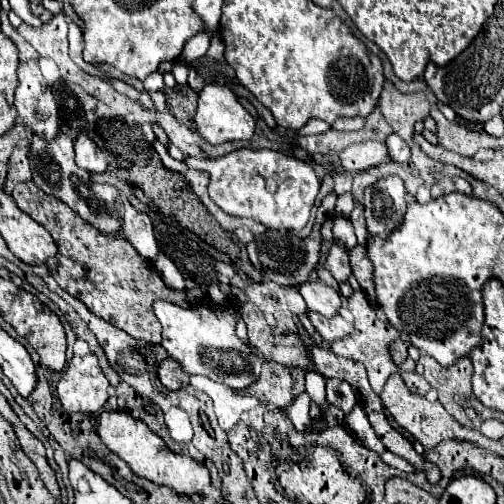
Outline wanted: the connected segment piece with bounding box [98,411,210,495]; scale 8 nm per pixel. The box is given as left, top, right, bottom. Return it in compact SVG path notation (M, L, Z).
M102 411L98 417L98 429L102 443L120 459L124 459L132 473L138 477L144 477L156 485L170 487L180 495L202 493L210 485L210 473L202 463L196 463L186 455L172 453L164 439L152 433L144 421L134 419L128 411Z

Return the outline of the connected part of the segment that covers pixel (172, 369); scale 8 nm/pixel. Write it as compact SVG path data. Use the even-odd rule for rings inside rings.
M164 359L158 367L158 377L162 381L162 385L170 391L174 389L180 389L180 387L186 387L188 385L188 373L184 373L180 369L180 365L174 361L174 359Z

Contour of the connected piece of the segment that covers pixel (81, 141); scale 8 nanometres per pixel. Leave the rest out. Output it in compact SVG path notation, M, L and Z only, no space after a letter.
M78 135L74 141L74 151L76 151L76 165L80 169L86 169L90 173L104 173L106 171L108 159L90 137Z

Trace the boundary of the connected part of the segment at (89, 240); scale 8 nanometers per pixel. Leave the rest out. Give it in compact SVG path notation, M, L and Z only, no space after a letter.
M32 181L18 183L12 191L12 197L16 205L44 229L48 229L56 241L58 255L46 261L48 271L56 283L72 297L78 297L94 315L116 325L134 339L142 339L150 345L160 345L160 323L152 311L152 303L156 299L166 299L184 305L184 293L168 289L156 267L140 257L126 239L102 235L90 223L74 215L66 203L46 195Z

